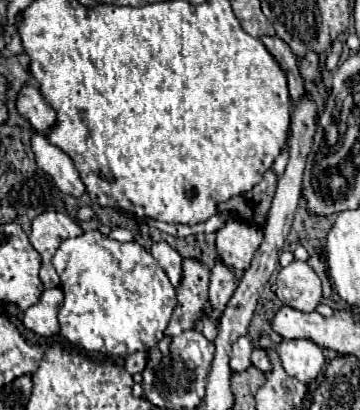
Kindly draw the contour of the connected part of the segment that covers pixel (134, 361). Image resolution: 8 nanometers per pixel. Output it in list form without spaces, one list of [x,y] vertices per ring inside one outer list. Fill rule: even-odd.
[[[131,353],[127,359],[125,359],[125,369],[135,375],[135,373],[141,373],[143,367],[147,365],[147,355],[145,353]]]

